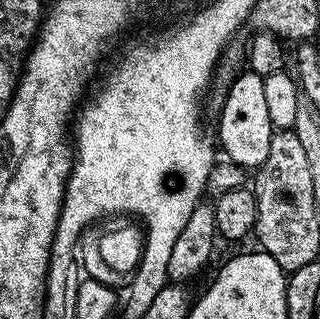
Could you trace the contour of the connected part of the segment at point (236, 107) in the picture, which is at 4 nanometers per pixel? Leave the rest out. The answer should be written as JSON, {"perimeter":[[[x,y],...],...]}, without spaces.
{"perimeter":[[[248,70],[238,72],[235,82],[231,82],[227,98],[223,102],[217,120],[217,136],[221,139],[221,148],[225,151],[224,159],[244,170],[256,170],[263,162],[267,162],[267,150],[271,150],[271,138],[274,134],[271,117],[267,114],[267,101],[263,99],[264,76]]]}

